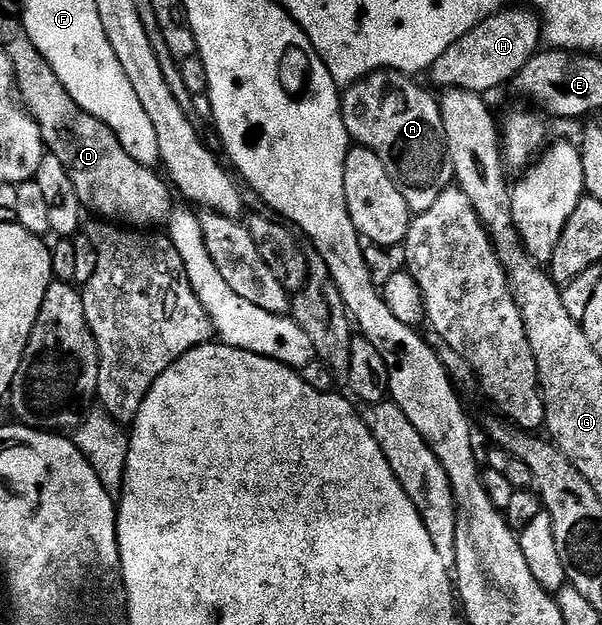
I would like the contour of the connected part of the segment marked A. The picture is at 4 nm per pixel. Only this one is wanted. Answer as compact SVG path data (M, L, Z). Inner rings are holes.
M371 72L344 89L341 113L350 141L379 154L379 162L387 166L387 174L391 174L391 182L403 194L410 213L416 214L431 210L455 177L438 97L413 80L416 79L412 75L403 72Z

